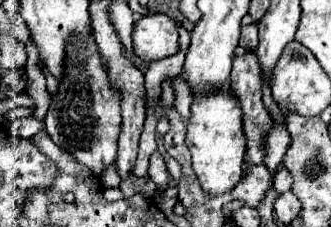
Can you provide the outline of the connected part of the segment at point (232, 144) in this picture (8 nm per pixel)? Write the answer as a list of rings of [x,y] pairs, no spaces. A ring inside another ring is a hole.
[[[229,89],[205,91],[199,95],[193,95],[185,143],[191,151],[197,179],[203,191],[207,193],[231,191],[243,175],[243,153],[247,147],[247,139],[243,133],[241,117],[243,117],[243,111],[239,107],[239,101]]]

